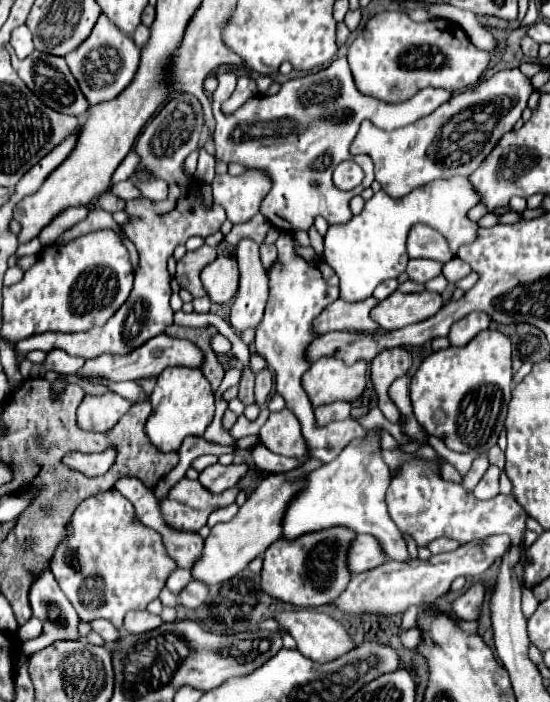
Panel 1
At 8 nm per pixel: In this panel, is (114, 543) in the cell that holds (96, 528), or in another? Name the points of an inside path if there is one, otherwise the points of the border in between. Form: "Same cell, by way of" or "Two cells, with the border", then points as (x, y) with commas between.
Same cell, by way of (104, 539)

